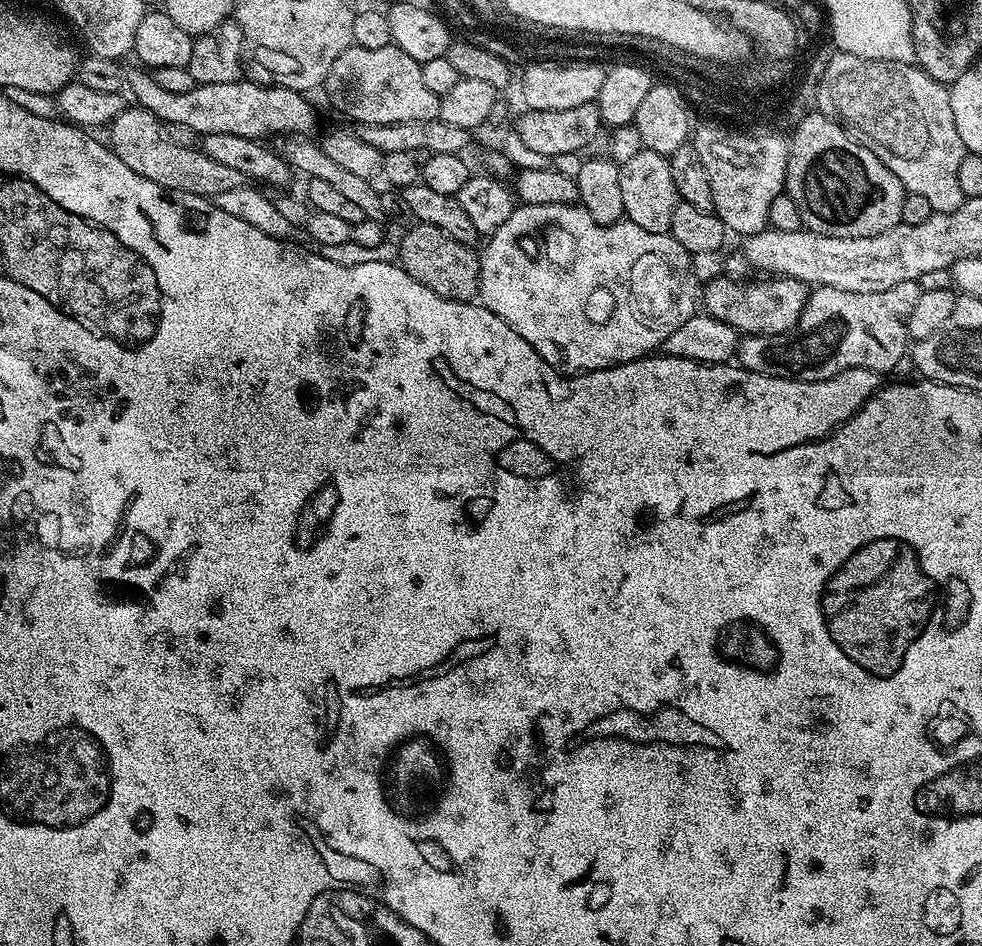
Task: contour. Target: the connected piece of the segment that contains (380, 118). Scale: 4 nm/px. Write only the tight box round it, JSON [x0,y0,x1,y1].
[322,43,440,124]

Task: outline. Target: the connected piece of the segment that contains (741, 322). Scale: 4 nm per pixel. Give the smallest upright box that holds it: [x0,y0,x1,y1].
[702,276,810,336]

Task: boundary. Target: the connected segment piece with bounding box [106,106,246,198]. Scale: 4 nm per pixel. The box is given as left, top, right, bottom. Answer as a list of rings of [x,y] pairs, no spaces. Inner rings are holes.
[[[125,107],[124,112],[107,125],[107,132],[106,140],[113,154],[122,158],[122,162],[126,162],[126,166],[130,166],[134,174],[142,174],[150,178],[150,182],[158,182],[158,186],[163,188],[215,198],[226,194],[226,190],[245,187],[245,176],[238,170],[214,162],[214,158],[207,156],[199,147],[179,144],[175,135],[170,134],[169,129],[145,108]]]

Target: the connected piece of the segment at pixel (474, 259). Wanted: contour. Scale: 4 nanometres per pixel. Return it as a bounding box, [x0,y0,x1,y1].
[398,224,480,302]

